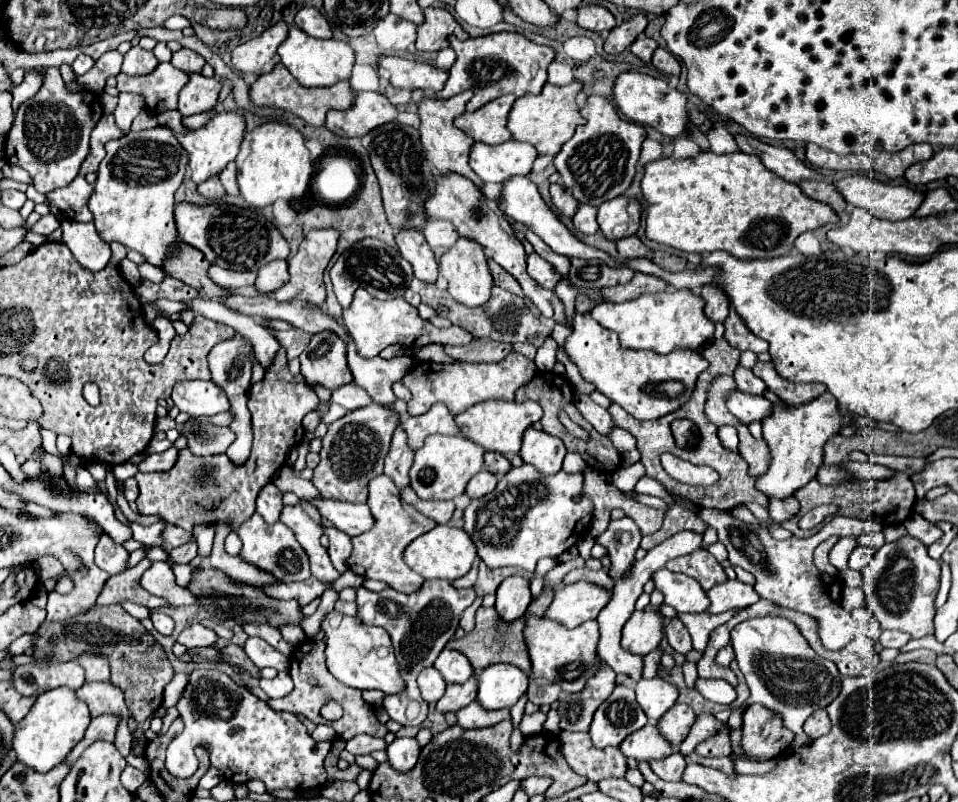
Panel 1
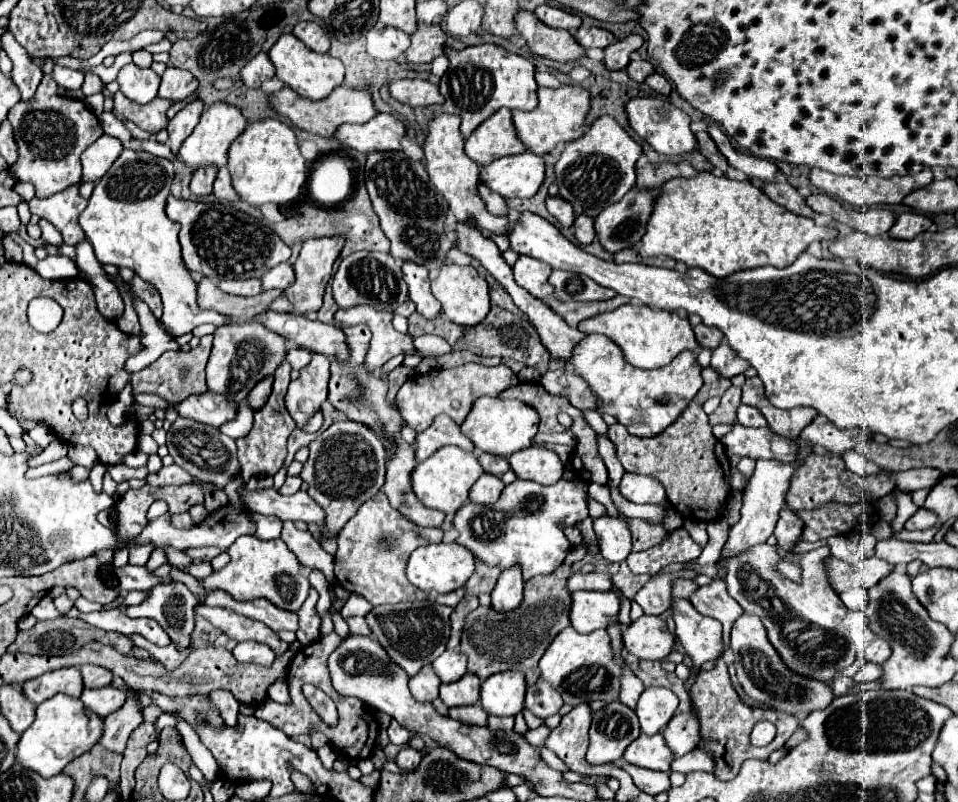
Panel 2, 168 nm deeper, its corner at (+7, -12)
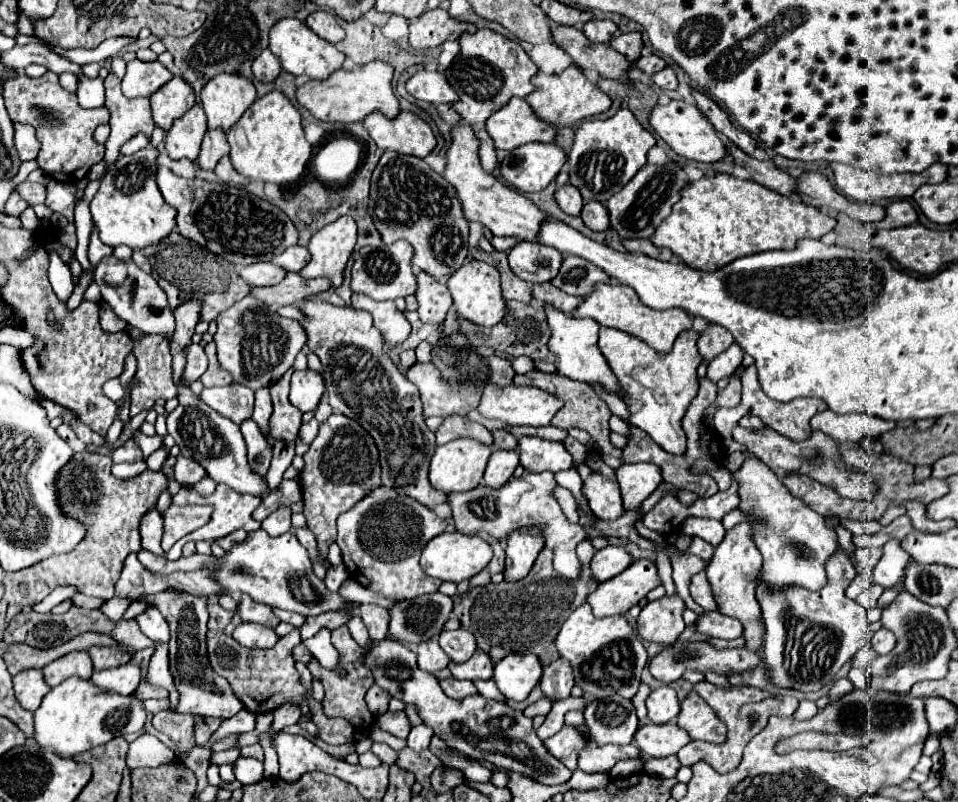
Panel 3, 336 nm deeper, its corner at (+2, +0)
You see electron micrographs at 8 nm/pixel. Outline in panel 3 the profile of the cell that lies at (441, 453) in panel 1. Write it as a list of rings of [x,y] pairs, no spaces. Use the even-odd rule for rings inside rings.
[[[454,439],[436,447],[430,463],[432,487],[444,493],[460,493],[478,487],[490,453],[490,447],[474,439]]]

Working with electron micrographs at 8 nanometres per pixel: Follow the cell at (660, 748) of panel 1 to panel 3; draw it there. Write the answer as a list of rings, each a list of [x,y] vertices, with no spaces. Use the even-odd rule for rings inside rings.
[[[650,723],[636,731],[634,741],[646,757],[668,757],[668,755],[676,755],[692,739],[676,723],[670,725]]]

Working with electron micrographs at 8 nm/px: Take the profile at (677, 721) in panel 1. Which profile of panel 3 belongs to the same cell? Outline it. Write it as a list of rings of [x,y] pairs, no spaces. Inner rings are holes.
[[[690,691],[682,701],[678,727],[686,729],[692,739],[708,743],[724,743],[726,739],[726,725],[696,691]]]

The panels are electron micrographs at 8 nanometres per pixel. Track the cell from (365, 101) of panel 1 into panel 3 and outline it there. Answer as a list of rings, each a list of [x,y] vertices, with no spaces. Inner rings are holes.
[[[402,111],[394,121],[382,117],[380,113],[372,113],[362,123],[376,145],[384,151],[424,159],[438,143],[430,125],[410,111]]]

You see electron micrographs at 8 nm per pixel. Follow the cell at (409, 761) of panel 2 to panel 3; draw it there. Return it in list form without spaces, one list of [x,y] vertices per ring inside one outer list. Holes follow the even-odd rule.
[[[424,723],[422,725],[416,725],[416,727],[412,727],[412,731],[408,735],[408,747],[420,753],[420,751],[428,749],[432,735],[434,733],[432,733],[432,729],[428,725],[424,725]]]

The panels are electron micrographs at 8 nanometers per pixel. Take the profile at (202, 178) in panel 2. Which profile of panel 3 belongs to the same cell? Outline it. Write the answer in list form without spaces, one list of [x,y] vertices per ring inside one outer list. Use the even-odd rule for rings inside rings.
[[[210,129],[202,141],[198,165],[202,169],[214,169],[216,163],[220,161],[220,157],[224,157],[228,151],[230,151],[230,147],[226,141],[226,133],[222,129]]]

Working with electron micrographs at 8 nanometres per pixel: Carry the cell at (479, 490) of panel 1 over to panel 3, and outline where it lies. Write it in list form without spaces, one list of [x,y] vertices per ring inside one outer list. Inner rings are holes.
[[[494,449],[490,459],[488,459],[488,467],[484,473],[484,485],[498,489],[502,487],[514,473],[514,469],[518,467],[520,459],[518,459],[518,451],[502,451],[502,449]]]

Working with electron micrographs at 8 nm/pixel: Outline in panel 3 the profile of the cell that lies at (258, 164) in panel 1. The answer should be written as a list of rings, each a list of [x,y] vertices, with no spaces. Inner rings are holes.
[[[270,91],[264,97],[258,97],[228,131],[228,143],[234,169],[256,181],[294,183],[312,157],[312,145],[304,139],[300,113],[280,91]]]

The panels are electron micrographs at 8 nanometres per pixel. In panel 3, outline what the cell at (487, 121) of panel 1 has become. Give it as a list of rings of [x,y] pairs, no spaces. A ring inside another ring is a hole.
[[[510,99],[506,109],[500,109],[486,121],[486,129],[494,139],[496,149],[512,151],[526,143],[552,143],[558,127],[542,121],[524,99]]]

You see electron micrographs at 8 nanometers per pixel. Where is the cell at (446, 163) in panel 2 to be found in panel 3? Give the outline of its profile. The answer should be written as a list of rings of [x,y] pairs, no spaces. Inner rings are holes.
[[[460,123],[458,127],[452,129],[452,145],[446,153],[448,165],[444,177],[456,187],[466,219],[482,223],[486,229],[492,231],[492,235],[516,237],[520,241],[536,241],[540,233],[540,225],[548,219],[548,215],[540,211],[526,195],[520,195],[518,191],[506,187],[502,181],[496,181],[492,173],[486,173],[480,165],[478,147],[480,141],[474,137],[470,125]]]

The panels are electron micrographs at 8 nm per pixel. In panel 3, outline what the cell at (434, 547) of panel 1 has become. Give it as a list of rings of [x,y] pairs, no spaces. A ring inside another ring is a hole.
[[[452,531],[452,533],[442,533],[442,535],[434,537],[432,541],[428,541],[428,545],[422,551],[420,565],[422,565],[424,573],[430,577],[460,583],[460,581],[468,581],[470,577],[480,573],[490,563],[490,559],[492,559],[492,547],[480,535],[476,535],[476,533],[464,535],[464,533]]]

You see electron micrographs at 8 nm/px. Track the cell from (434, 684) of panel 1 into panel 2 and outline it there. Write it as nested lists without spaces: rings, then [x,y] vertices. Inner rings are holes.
[[[423,667],[415,677],[409,679],[409,691],[419,703],[433,703],[439,697],[441,681],[435,677],[431,667]]]

